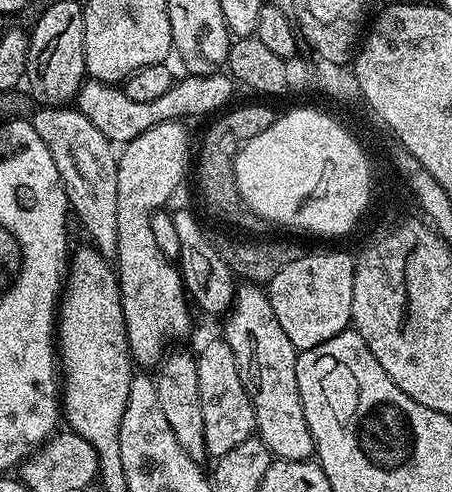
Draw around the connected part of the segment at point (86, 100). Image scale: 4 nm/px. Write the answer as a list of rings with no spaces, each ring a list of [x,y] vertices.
[[[222,71],[210,74],[187,74],[184,77],[182,81],[177,80],[170,91],[166,91],[161,98],[147,103],[135,102],[124,93],[123,88],[111,82],[89,78],[76,93],[74,105],[94,123],[94,127],[97,127],[102,135],[106,135],[108,141],[116,145],[125,145],[160,122],[182,121],[185,120],[184,117],[202,117],[212,112],[212,114],[219,112],[230,103],[228,101],[236,88],[231,76]]]

